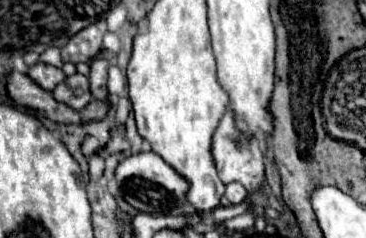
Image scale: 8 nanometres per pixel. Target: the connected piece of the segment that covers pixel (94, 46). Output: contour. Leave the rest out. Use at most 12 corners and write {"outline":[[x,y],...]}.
{"outline":[[105,21],[85,27],[61,49],[63,61],[91,61],[103,51]]}

